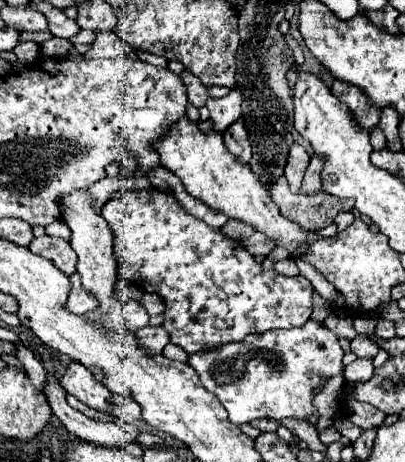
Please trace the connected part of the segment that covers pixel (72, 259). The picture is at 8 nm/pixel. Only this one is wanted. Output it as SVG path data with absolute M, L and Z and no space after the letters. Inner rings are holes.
M42 235L42 237L32 239L32 243L28 247L30 247L30 251L40 253L40 257L46 257L48 261L52 261L66 275L76 273L78 257L76 257L76 253L74 253L74 249L70 247L68 241L58 239L58 237Z

